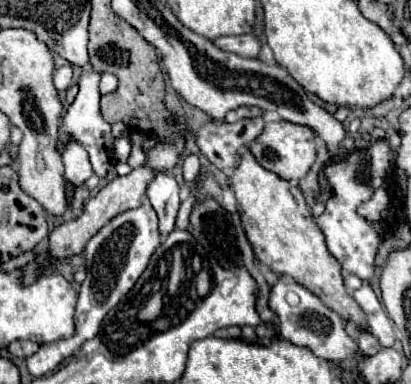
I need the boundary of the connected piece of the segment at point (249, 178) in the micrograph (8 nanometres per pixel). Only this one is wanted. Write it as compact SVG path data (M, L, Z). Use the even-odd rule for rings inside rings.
M249 149L243 151L239 165L231 175L231 189L235 193L237 207L243 219L243 229L247 233L255 257L269 269L273 269L273 273L289 275L303 287L319 295L319 299L323 299L327 307L343 315L345 321L353 319L361 327L367 327L361 307L351 295L347 295L343 287L341 267L327 251L325 237L315 225L315 219L311 217L301 189L293 187L289 181L281 179L273 171L263 169Z

